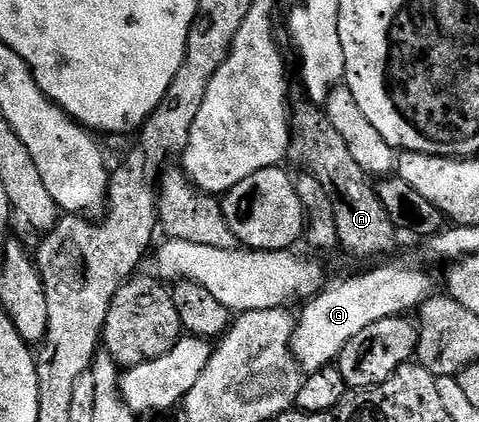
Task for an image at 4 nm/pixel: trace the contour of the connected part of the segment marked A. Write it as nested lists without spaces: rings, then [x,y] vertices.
[[[311,102],[293,103],[290,108],[290,123],[292,126],[291,159],[300,160],[307,175],[318,178],[322,182],[326,194],[330,194],[330,202],[334,202],[334,222],[338,222],[338,238],[340,248],[352,256],[361,256],[368,260],[371,256],[384,256],[396,248],[398,229],[390,222],[390,214],[386,214],[386,206],[376,193],[376,184],[367,172],[354,162],[346,142],[330,126],[330,118],[323,107]]]

